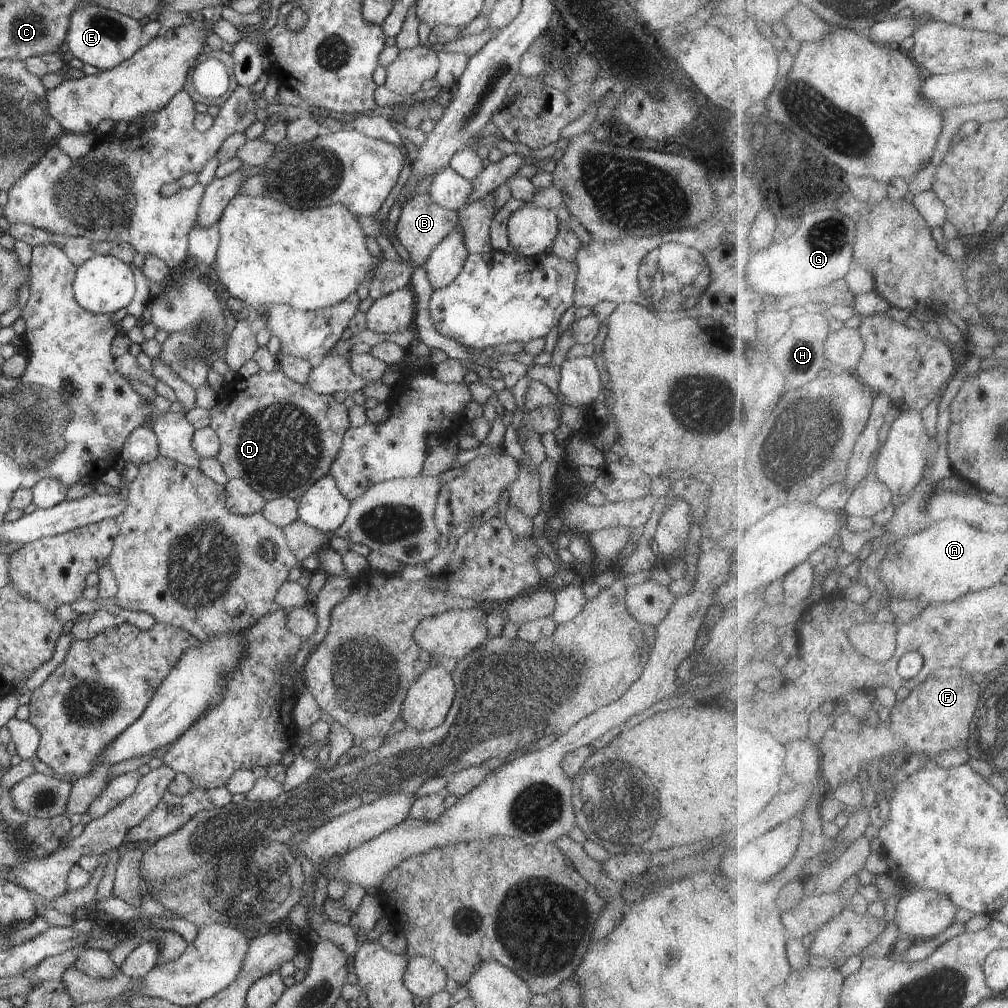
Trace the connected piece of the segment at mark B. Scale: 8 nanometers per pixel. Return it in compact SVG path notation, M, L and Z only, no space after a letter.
M428 193L414 196L410 202L401 206L400 218L396 222L396 236L410 255L410 262L423 266L444 236L459 224L459 212L438 206Z

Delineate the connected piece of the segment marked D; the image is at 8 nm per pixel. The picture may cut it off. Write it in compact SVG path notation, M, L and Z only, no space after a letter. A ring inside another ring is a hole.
M278 368L274 372L260 370L250 378L236 374L234 380L222 384L216 406L210 411L209 428L220 438L221 450L216 456L229 479L240 478L266 501L286 496L300 501L306 490L329 474L342 438L349 426L349 410L332 395L320 395L308 386L289 380Z

